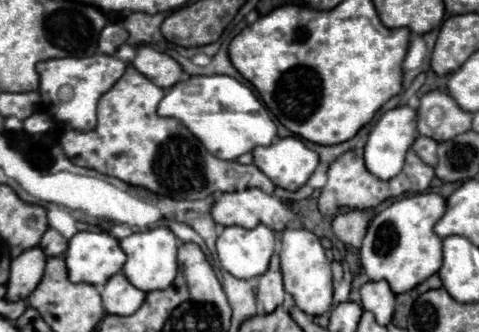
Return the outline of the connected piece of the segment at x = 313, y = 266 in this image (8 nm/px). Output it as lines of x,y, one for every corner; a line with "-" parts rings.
286,228
282,234
282,274
284,274
284,288
288,294
296,298
296,306
310,314
320,316
332,308
332,270
330,262
324,254
320,240
304,230
304,228

